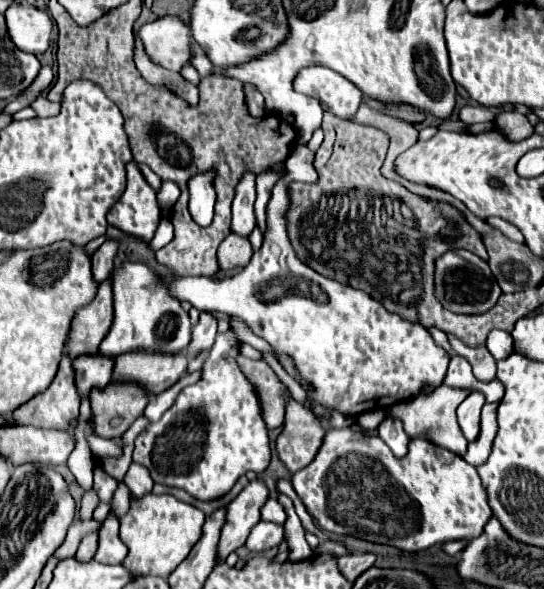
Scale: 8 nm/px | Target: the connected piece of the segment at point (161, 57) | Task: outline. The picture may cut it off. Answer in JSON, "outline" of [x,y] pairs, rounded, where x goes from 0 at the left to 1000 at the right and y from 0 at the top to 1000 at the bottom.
{"outline":[[[318,27],[292,31],[285,37],[263,41],[252,51],[252,61],[278,105],[285,105],[289,112],[329,122],[329,115],[344,109],[351,61],[344,41],[336,41],[333,34]]]}

